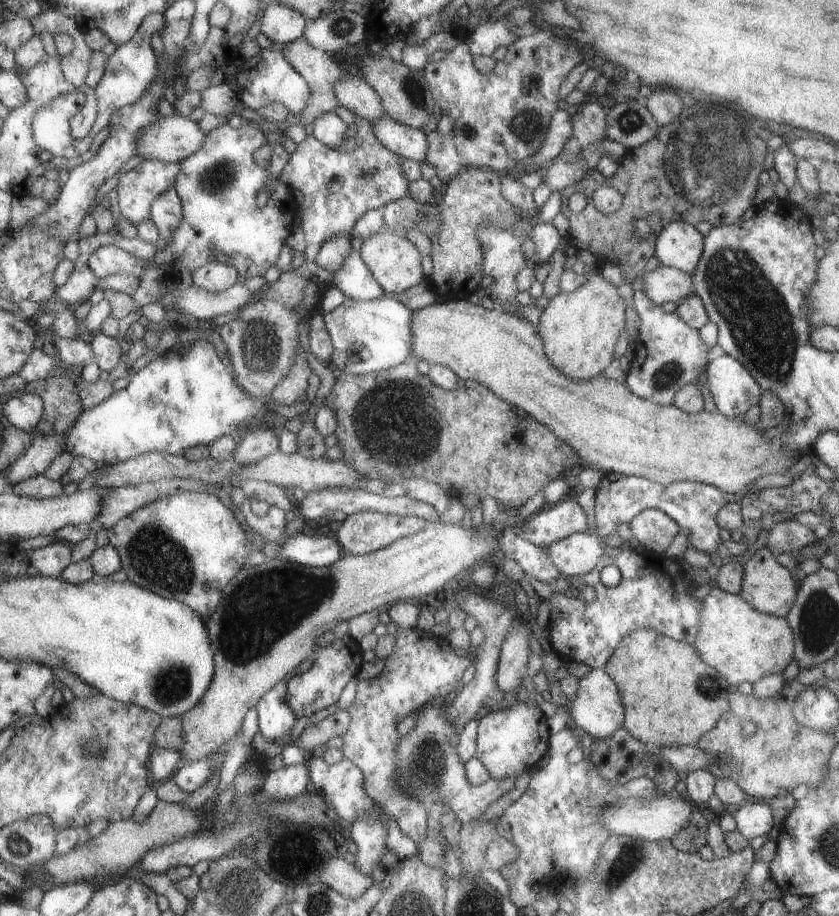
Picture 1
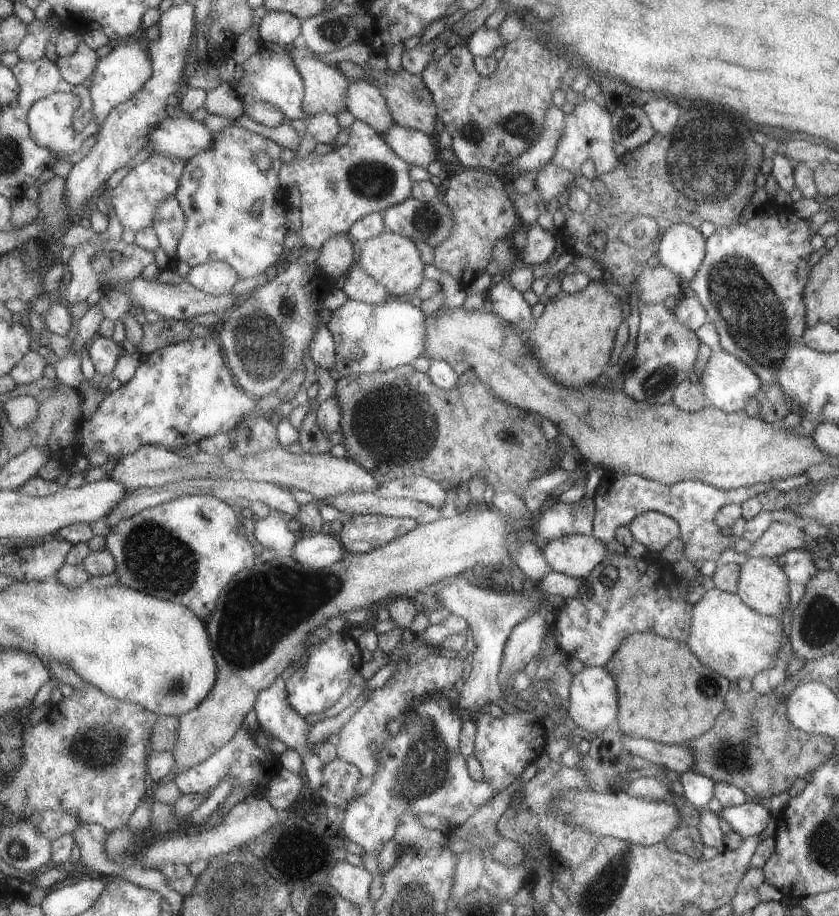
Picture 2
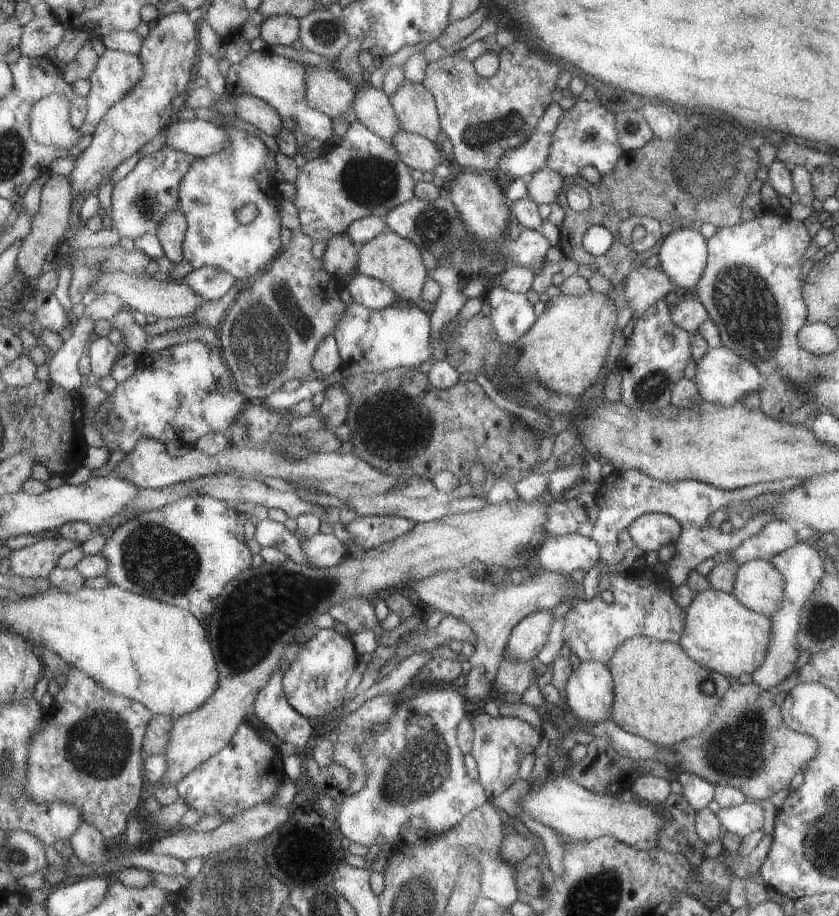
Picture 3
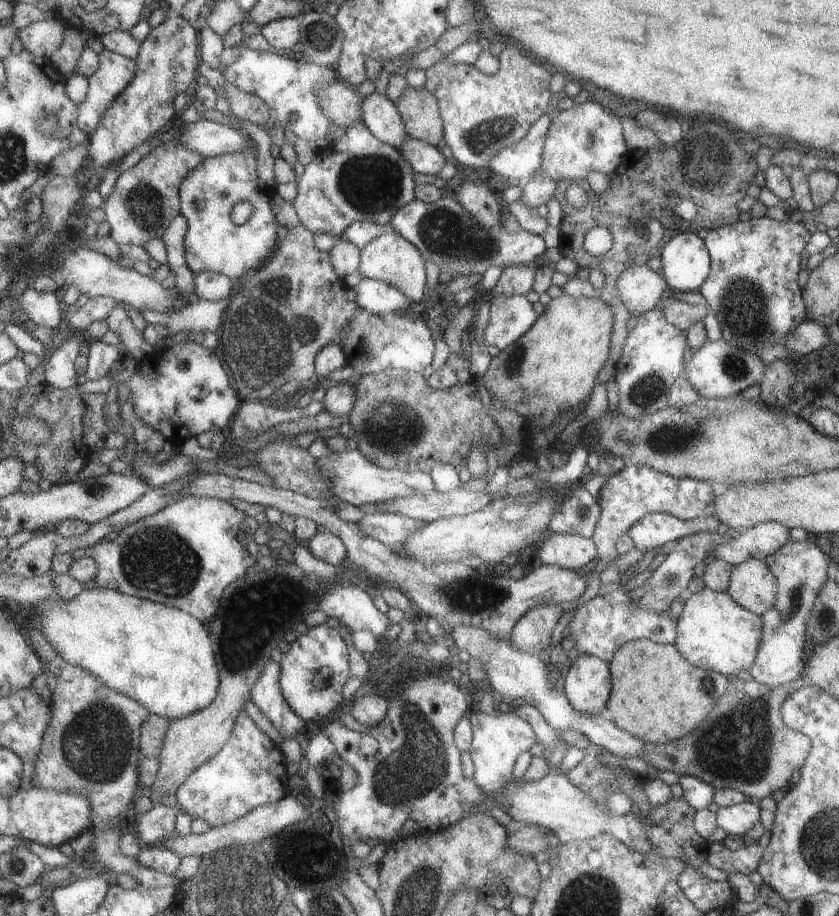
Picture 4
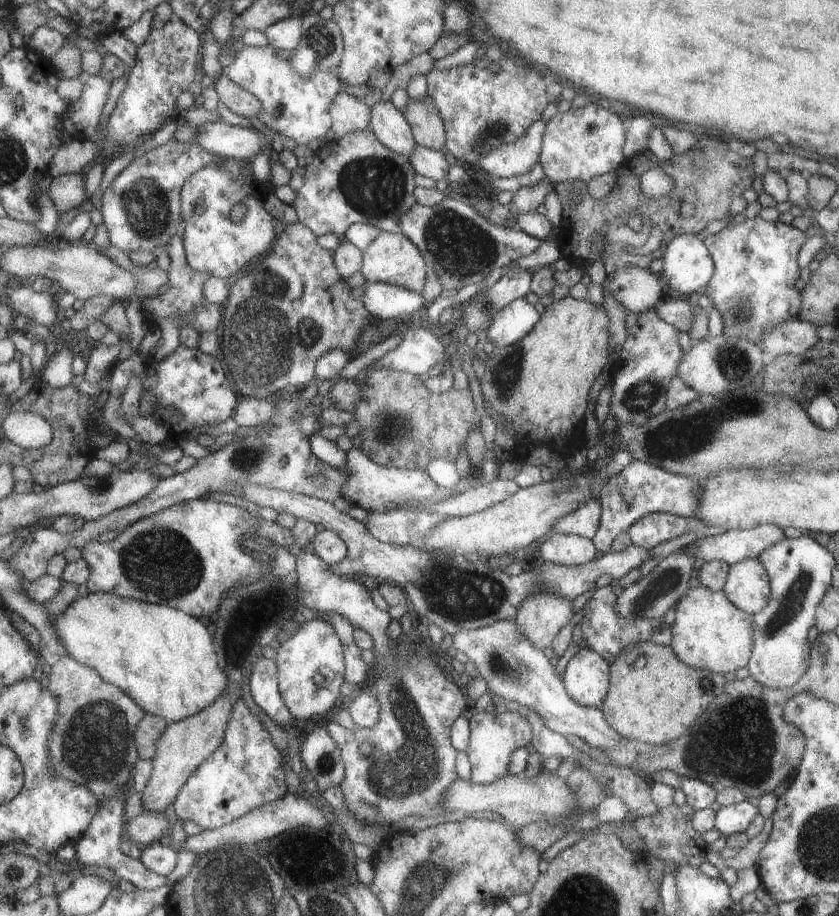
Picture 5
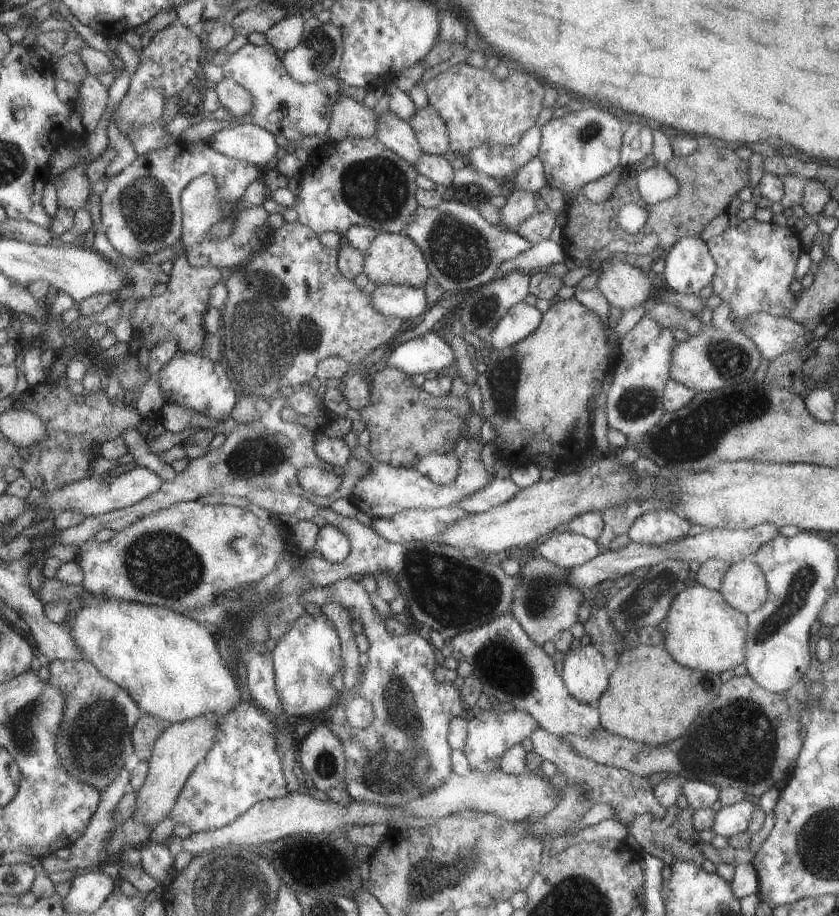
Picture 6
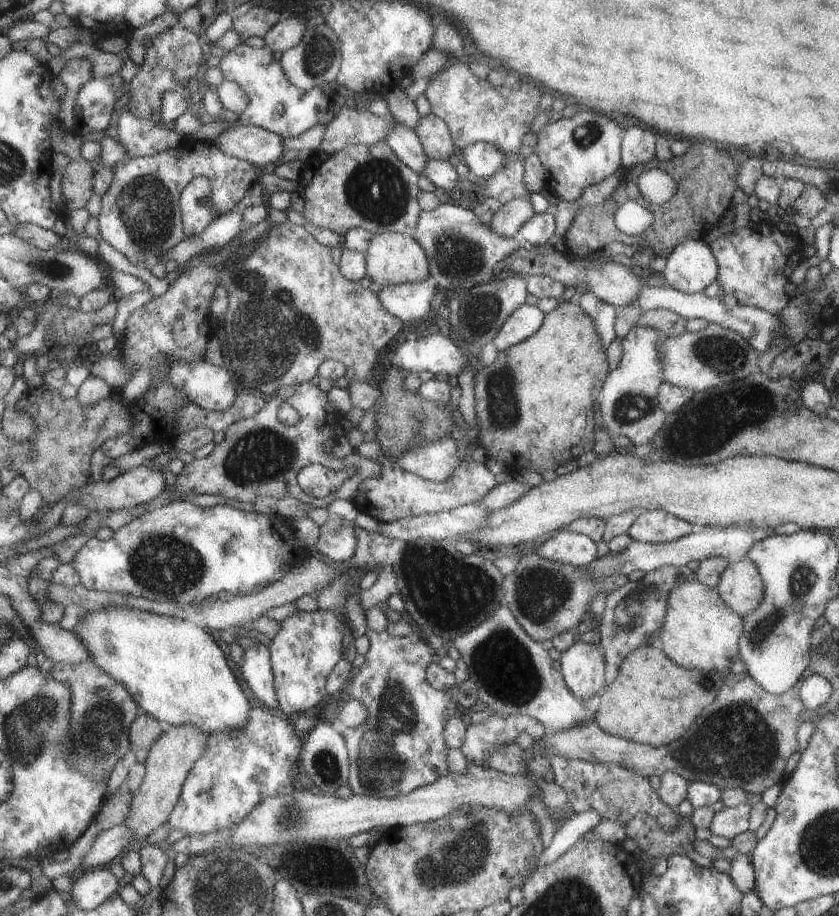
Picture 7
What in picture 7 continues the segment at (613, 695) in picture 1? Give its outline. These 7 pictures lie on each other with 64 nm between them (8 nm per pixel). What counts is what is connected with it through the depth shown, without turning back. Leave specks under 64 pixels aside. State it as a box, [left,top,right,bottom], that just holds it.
[557,640,608,700]

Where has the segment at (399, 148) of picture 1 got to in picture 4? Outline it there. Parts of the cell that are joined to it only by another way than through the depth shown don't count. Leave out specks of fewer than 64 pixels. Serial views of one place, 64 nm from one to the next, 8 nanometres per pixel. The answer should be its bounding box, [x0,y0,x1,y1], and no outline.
[401,136,450,176]

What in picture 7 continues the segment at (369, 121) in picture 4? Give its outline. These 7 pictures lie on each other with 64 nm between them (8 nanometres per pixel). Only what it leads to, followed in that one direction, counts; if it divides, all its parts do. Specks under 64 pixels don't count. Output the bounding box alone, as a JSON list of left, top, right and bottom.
[387,123,430,174]

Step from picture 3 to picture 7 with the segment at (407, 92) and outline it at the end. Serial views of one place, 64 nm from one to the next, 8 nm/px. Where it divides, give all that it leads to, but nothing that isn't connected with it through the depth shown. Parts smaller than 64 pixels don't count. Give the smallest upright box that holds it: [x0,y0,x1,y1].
[415,110,457,159]

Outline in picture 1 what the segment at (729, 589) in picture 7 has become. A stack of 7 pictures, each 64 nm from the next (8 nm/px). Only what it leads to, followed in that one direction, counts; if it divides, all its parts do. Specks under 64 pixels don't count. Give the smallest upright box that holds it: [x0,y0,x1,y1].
[739,548,797,617]

